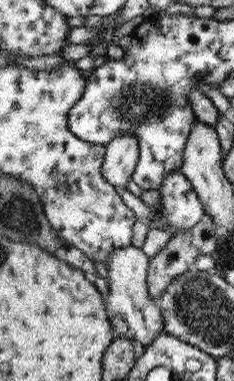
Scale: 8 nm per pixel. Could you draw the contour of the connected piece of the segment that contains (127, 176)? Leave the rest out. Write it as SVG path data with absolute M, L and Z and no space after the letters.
M127 130L105 145L102 176L119 193L120 190L126 190L126 184L133 180L132 175L138 161L137 136Z

